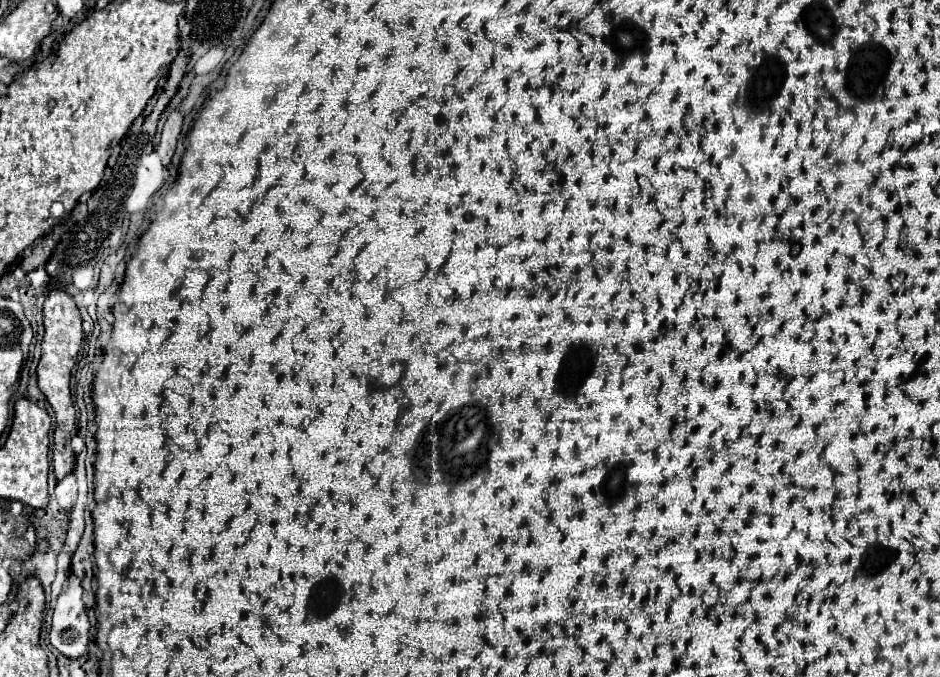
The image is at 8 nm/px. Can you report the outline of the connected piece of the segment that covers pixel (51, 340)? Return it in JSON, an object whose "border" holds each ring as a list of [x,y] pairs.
{"border":[[[52,291],[44,301],[44,339],[42,339],[42,357],[38,363],[38,387],[52,405],[56,413],[56,429],[54,429],[54,451],[52,465],[56,479],[64,479],[68,473],[76,469],[76,455],[72,449],[72,431],[76,427],[76,409],[70,393],[70,375],[76,365],[78,351],[82,345],[82,319],[76,303],[64,291]]]}

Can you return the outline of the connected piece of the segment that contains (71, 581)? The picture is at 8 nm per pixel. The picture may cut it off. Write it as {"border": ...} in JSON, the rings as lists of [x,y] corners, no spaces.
{"border":[[[70,573],[66,589],[58,595],[54,605],[54,617],[52,617],[52,631],[50,631],[50,643],[64,653],[66,657],[78,659],[86,655],[88,645],[88,611],[82,601],[82,583],[80,579]]]}

